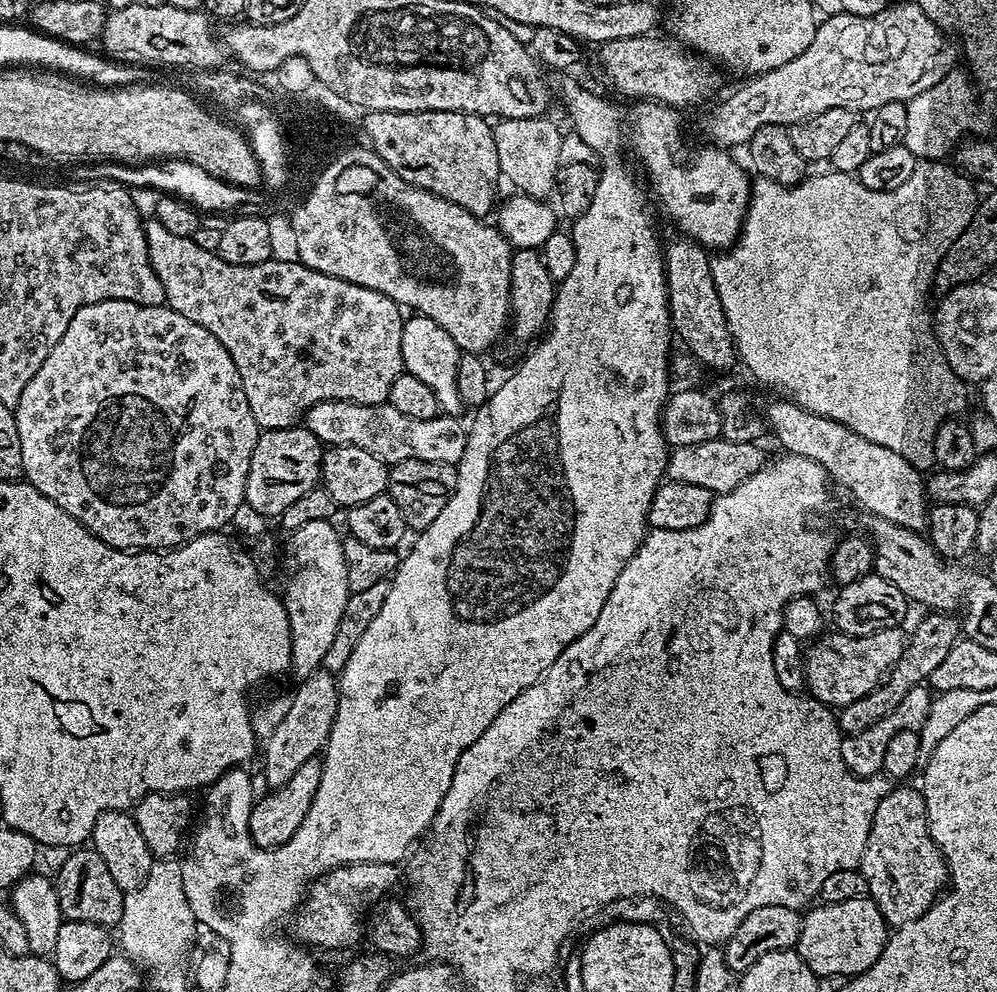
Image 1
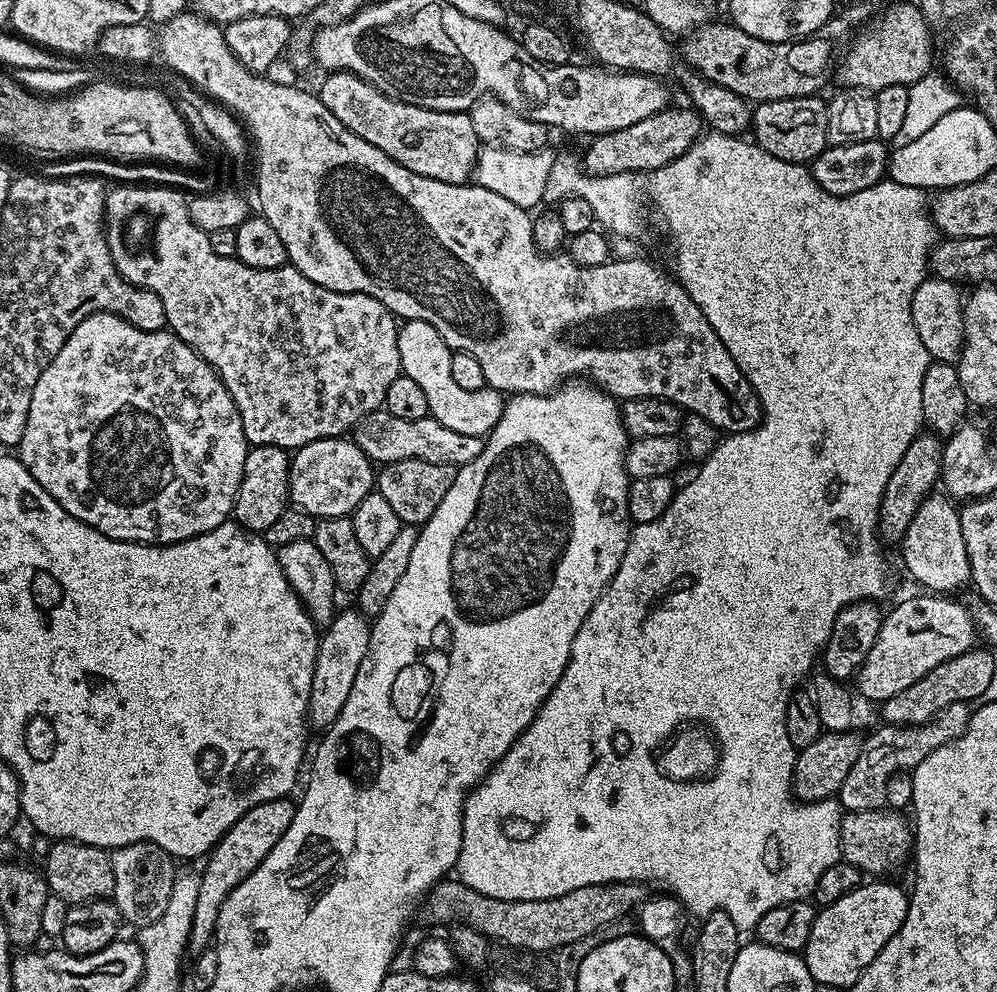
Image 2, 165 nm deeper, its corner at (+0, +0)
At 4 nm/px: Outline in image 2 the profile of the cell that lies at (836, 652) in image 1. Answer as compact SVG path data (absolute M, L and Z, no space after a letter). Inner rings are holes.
M944 594L920 595L924 596L902 601L889 616L887 613L881 619L878 638L854 677L854 684L860 687L866 699L883 702L894 698L894 694L902 694L902 690L926 678L934 666L942 666L942 662L966 654L977 643L978 629L967 607L963 608L956 598Z

